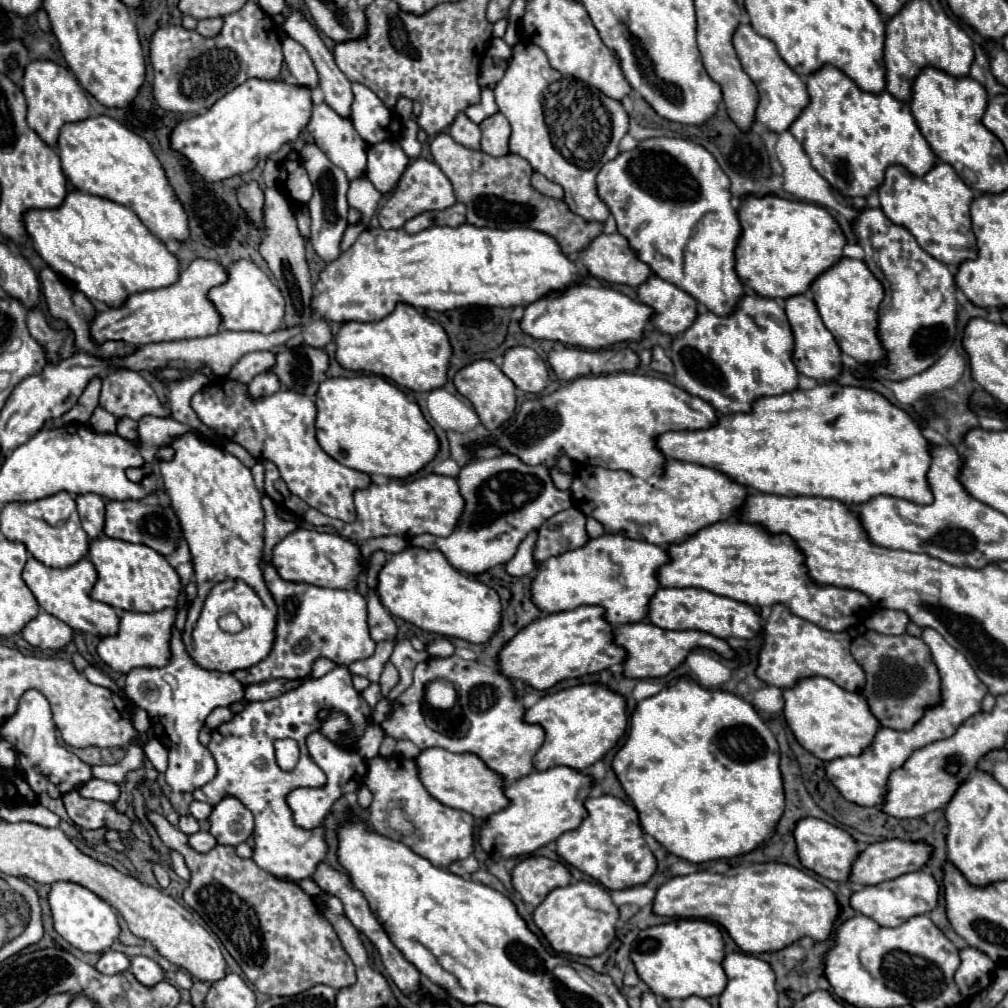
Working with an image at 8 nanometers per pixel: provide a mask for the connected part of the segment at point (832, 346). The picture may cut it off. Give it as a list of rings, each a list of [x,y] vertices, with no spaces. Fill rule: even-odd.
[[[804,293],[804,295],[796,295],[796,297],[786,299],[786,315],[788,315],[790,327],[792,327],[792,333],[794,333],[794,341],[796,341],[794,363],[796,363],[798,371],[802,375],[818,381],[818,383],[836,379],[842,371],[842,357],[840,357],[842,353],[840,353],[840,347],[834,341],[832,333],[824,327],[812,295]]]

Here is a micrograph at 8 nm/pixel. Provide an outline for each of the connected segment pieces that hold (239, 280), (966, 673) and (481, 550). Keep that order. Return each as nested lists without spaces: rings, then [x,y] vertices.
[[[240,259],[228,267],[228,281],[210,291],[210,299],[222,315],[222,327],[228,331],[252,331],[272,333],[282,327],[284,319],[284,295],[274,281],[260,271],[252,261]]]
[[[922,629],[922,641],[930,647],[934,663],[942,677],[942,703],[936,707],[926,709],[924,717],[910,729],[910,731],[894,731],[894,729],[880,729],[876,733],[874,743],[858,757],[840,757],[828,763],[826,775],[834,783],[834,787],[852,803],[862,807],[874,807],[882,805],[886,791],[888,791],[888,775],[902,767],[906,759],[920,747],[926,747],[934,741],[946,739],[954,735],[954,731],[972,715],[980,713],[980,701],[988,693],[988,687],[976,677],[972,671],[968,659],[956,651],[952,645],[946,643],[946,639],[934,631],[934,629]]]
[[[500,455],[494,459],[480,459],[462,467],[458,475],[460,493],[464,495],[466,509],[458,527],[448,537],[418,535],[410,539],[410,545],[440,551],[452,567],[476,575],[494,565],[508,563],[520,541],[534,529],[538,529],[552,515],[572,507],[572,493],[560,491],[550,479],[548,467],[532,467],[520,463],[516,455]]]

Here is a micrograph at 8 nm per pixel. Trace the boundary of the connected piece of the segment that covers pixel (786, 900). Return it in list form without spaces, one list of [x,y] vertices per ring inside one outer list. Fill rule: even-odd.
[[[758,863],[750,867],[732,867],[726,873],[718,873],[718,875],[698,871],[684,877],[670,877],[656,891],[656,899],[654,899],[656,915],[712,921],[724,927],[744,953],[780,951],[804,937],[810,937],[816,943],[826,941],[830,937],[838,911],[840,909],[838,909],[836,895],[828,887],[824,887],[820,881],[806,875],[804,871],[796,867],[788,867],[786,863]]]

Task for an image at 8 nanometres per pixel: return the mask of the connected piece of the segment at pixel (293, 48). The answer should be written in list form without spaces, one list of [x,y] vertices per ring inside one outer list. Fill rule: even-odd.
[[[290,37],[282,41],[282,51],[290,73],[296,77],[296,85],[308,85],[314,89],[318,85],[318,73],[312,65],[308,51]]]

